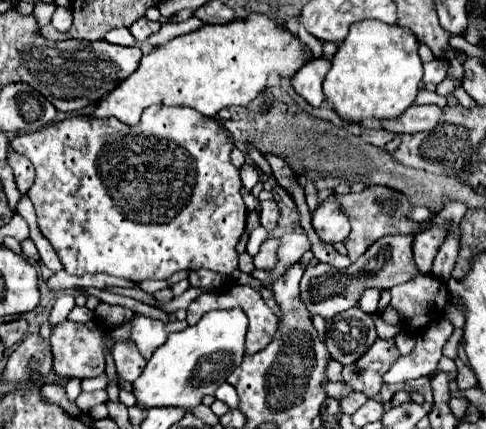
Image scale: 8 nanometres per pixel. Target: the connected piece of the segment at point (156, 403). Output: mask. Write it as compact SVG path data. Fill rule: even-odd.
M241 307L207 311L197 325L187 327L179 333L171 333L169 339L155 349L153 357L147 361L145 371L133 383L135 397L147 409L151 407L185 407L191 409L201 403L205 395L215 393L215 389L225 383L235 367L245 355L245 335L247 335L247 315Z

